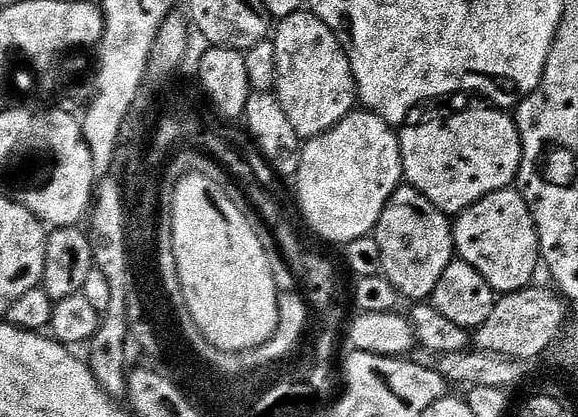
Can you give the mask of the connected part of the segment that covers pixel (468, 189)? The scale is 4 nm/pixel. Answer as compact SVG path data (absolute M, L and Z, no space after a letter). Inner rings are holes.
M498 107L466 109L443 121L407 124L401 130L402 176L405 184L428 198L441 213L457 215L480 199L517 182L522 140L515 118Z

